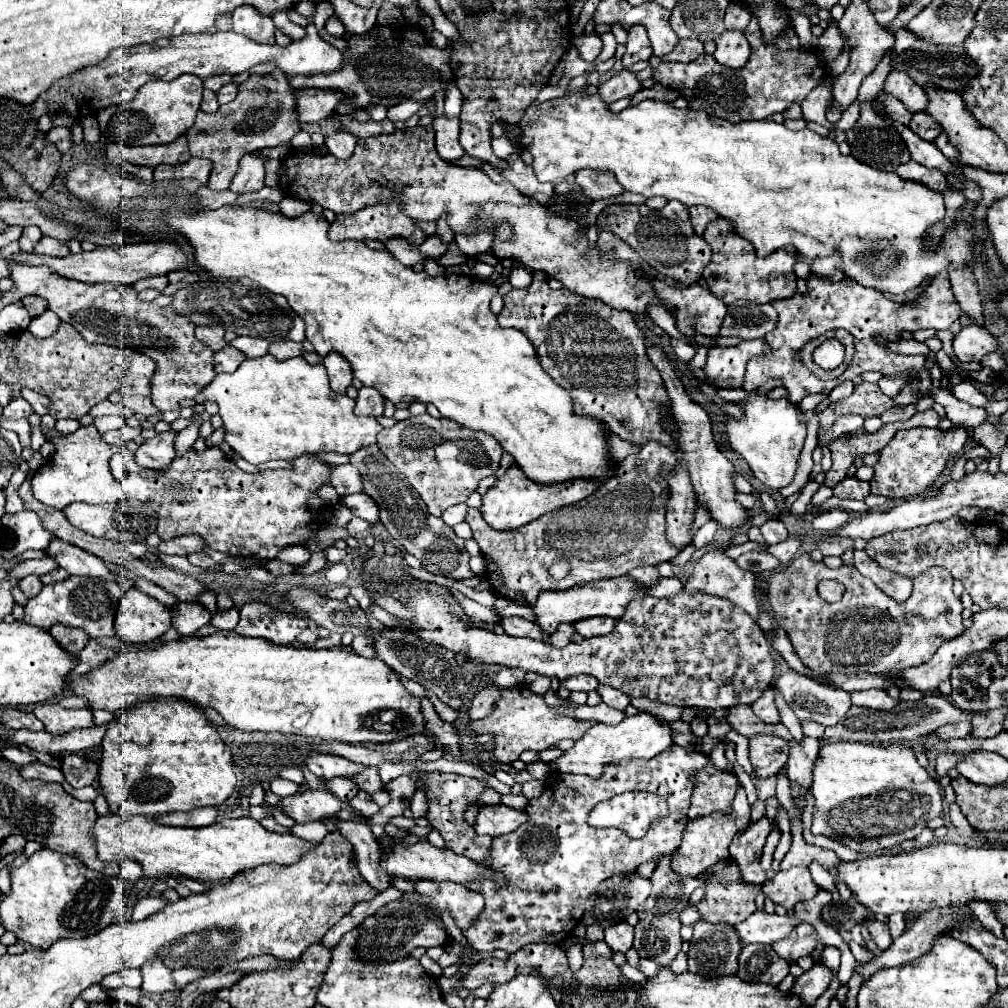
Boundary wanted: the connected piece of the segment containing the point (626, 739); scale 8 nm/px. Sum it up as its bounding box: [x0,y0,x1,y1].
[551,712,673,778]

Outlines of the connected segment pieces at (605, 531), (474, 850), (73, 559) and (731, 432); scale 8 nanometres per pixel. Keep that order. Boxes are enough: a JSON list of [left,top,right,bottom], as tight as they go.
[[465,442,679,604],[417,772,493,860],[47,538,115,580],[727,396,807,490]]

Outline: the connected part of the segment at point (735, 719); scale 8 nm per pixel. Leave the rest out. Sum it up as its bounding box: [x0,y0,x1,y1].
[727,706,791,740]

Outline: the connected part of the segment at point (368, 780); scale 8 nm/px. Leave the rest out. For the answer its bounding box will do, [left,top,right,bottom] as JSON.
[351,766,383,794]

